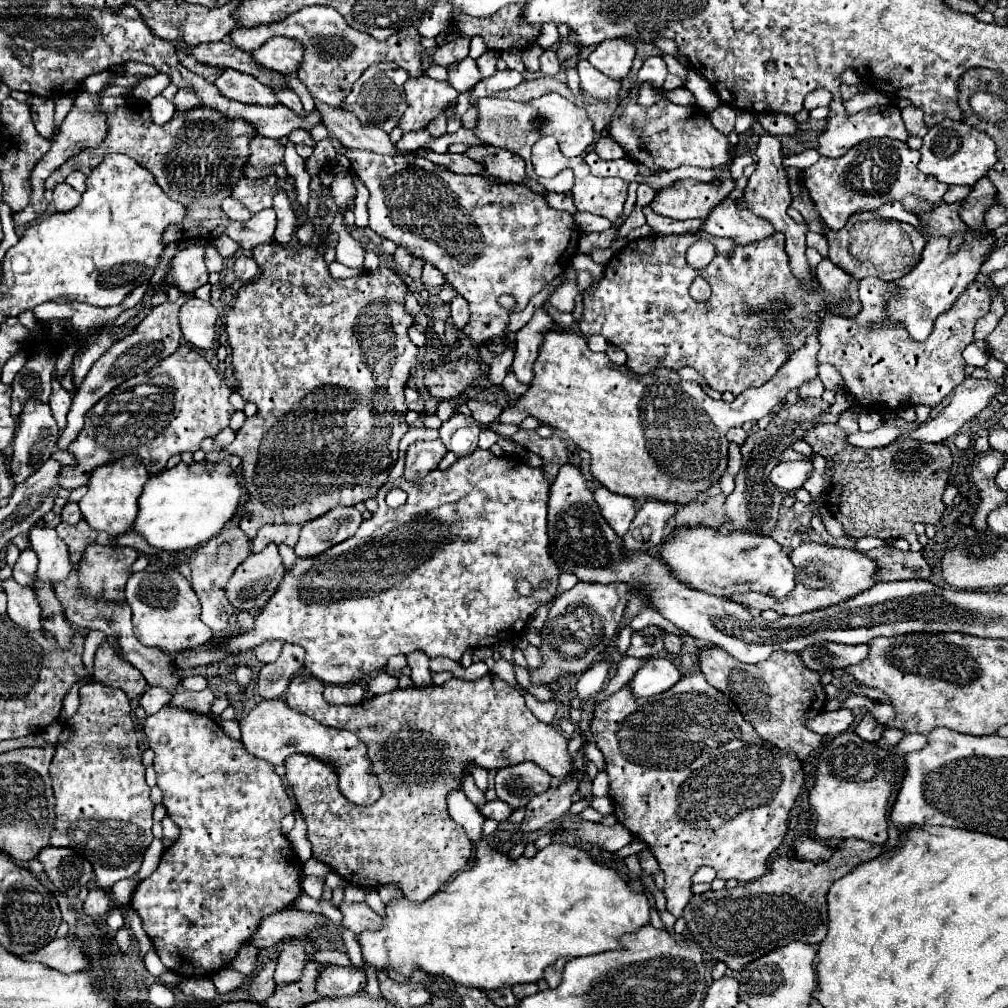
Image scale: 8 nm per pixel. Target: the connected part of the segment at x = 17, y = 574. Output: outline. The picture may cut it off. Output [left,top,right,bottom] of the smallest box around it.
[13,547,37,585]

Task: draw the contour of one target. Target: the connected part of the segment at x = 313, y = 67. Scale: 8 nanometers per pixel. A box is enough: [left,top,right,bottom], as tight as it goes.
[229,7,423,107]

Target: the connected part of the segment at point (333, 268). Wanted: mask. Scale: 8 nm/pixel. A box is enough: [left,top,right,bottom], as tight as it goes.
[329,261,365,279]

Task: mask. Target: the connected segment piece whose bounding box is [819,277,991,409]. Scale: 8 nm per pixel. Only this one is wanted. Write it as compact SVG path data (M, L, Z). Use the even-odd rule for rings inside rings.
M867 277L859 282L858 295L862 302L862 310L857 317L853 319L833 319L833 317L823 317L821 321L821 333L819 333L819 341L821 341L821 351L819 351L819 363L829 363L833 365L845 379L845 387L847 391L855 397L861 399L865 397L867 401L871 401L871 407L885 407L885 409L899 409L903 405L919 405L919 403L927 403L927 405L937 405L941 403L959 383L963 383L965 379L965 359L963 359L963 349L973 341L973 327L975 321L979 317L983 317L989 307L991 307L991 297L989 297L989 289L979 283L973 281L967 291L955 301L955 305L939 315L935 319L935 327L933 333L923 341L917 343L915 339L909 337L905 327L899 327L901 323L895 323L897 327L885 327L885 303L891 294L896 294L896 285L877 277Z

